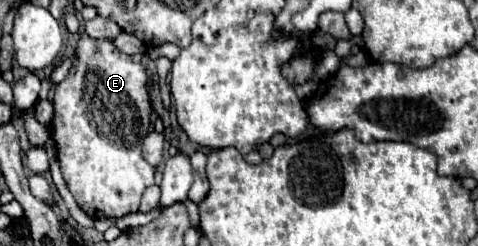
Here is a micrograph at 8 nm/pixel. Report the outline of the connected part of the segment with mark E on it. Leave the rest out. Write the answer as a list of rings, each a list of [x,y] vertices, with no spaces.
[[[80,33],[80,39],[78,39],[78,45],[76,45],[76,63],[70,67],[66,79],[62,83],[56,85],[56,93],[54,93],[54,143],[56,143],[56,155],[58,155],[58,161],[60,161],[60,171],[62,171],[62,177],[70,189],[70,193],[74,195],[76,203],[80,205],[80,209],[92,217],[94,221],[96,219],[120,219],[128,213],[136,213],[138,207],[140,207],[140,199],[142,199],[142,193],[148,185],[154,185],[154,167],[150,163],[146,163],[142,159],[142,139],[148,135],[150,131],[150,115],[152,115],[152,103],[150,103],[150,95],[148,95],[148,71],[142,63],[136,63],[132,61],[130,55],[122,53],[116,49],[114,41],[110,39],[94,39],[86,33]]]

